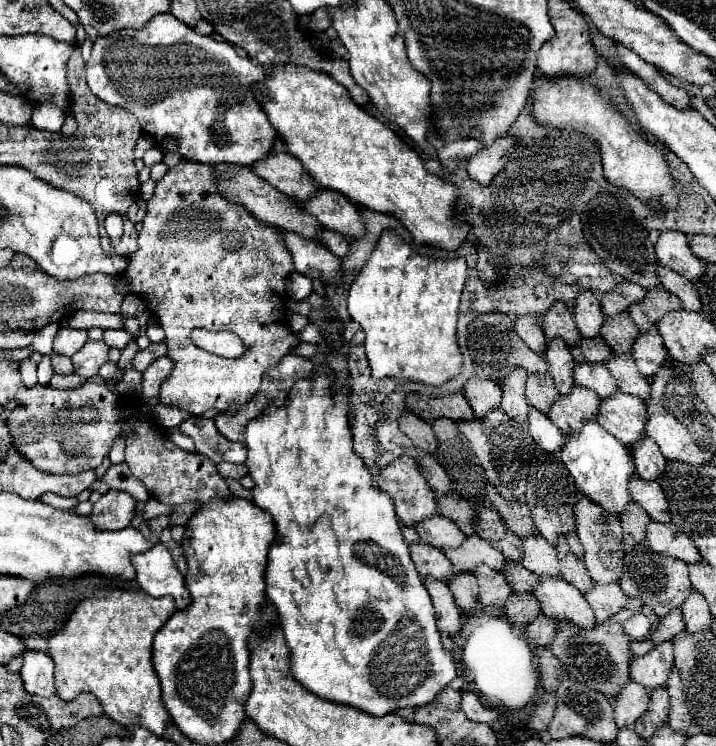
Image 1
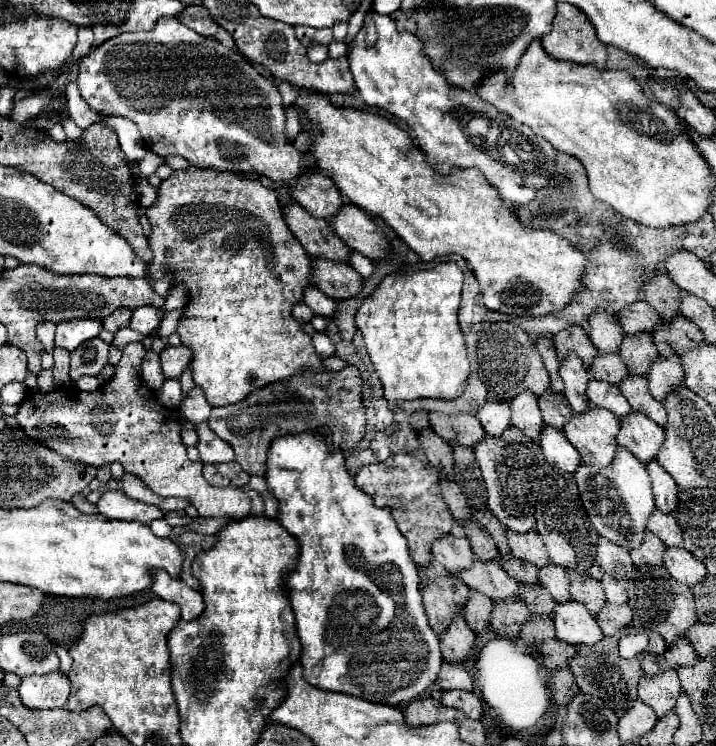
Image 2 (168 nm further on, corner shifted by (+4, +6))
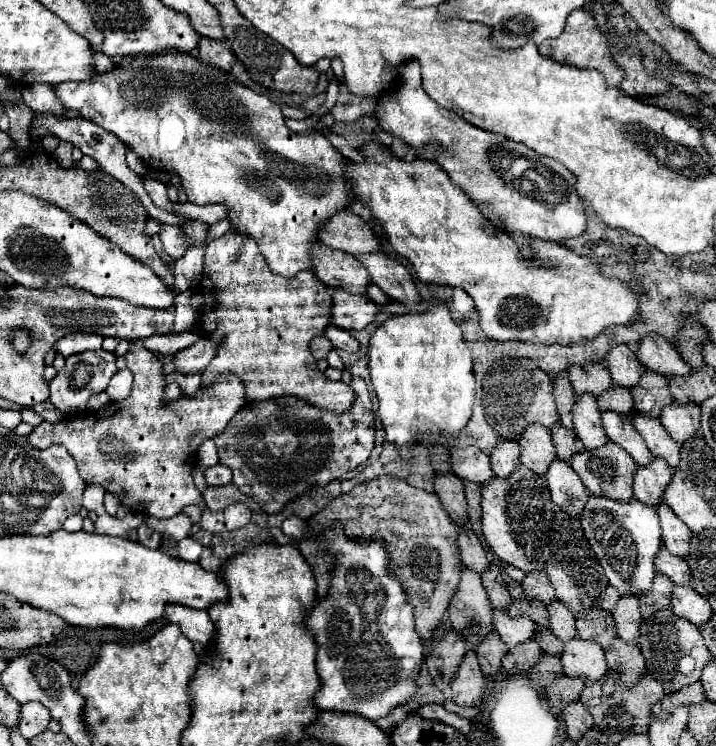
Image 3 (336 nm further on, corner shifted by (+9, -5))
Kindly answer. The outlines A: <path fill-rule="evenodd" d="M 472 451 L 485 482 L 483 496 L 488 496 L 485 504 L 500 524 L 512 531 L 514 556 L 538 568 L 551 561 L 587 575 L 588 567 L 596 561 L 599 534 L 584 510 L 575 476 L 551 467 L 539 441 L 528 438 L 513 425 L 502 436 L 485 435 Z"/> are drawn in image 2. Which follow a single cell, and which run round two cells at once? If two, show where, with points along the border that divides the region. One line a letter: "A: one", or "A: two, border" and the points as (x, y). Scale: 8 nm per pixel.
A: two, border (512, 531), (523, 533), (531, 530), (535, 531), (541, 537), (551, 560)

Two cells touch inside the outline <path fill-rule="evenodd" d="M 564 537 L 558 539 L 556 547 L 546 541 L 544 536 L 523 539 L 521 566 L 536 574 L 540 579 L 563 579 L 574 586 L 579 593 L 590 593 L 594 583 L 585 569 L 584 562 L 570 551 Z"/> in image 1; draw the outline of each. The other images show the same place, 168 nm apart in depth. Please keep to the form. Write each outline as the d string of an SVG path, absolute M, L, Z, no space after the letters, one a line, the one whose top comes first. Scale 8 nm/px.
M541 534L523 539L523 556L520 565L540 579L561 579L556 547L549 544Z
M564 537L559 538L556 543L561 579L574 586L574 589L579 590L582 595L586 595L594 587L592 577L588 569L585 569L583 560L573 554L568 546Z

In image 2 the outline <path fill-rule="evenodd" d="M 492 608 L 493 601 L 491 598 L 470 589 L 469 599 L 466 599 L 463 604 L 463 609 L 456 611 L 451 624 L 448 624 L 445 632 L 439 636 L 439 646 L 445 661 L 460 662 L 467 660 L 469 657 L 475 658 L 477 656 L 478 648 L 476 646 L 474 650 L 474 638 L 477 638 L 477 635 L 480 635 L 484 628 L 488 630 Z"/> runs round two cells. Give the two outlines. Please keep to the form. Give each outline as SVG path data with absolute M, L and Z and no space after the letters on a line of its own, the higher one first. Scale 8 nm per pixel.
M470 589L469 599L463 604L461 614L466 621L466 624L474 630L475 634L480 635L480 632L488 630L490 623L491 609L493 601L481 592Z
M457 610L453 616L453 620L451 620L451 624L448 624L445 632L439 636L439 646L442 657L447 662L465 661L469 657L475 658L478 653L478 648L476 646L474 650L474 638L477 638L477 634L475 634L474 630L466 624L461 611Z

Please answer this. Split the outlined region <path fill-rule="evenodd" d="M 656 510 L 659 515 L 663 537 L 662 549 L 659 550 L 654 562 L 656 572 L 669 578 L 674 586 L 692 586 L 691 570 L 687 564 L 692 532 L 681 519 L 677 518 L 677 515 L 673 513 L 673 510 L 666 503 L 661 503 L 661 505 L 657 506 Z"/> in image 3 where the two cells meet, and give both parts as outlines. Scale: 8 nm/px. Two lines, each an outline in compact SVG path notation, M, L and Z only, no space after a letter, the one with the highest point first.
M661 503L656 510L662 528L663 546L671 555L687 560L692 539L689 527L677 518L677 515L666 503Z
M665 546L659 550L654 564L656 572L669 578L674 586L692 586L691 570L687 560L671 555Z

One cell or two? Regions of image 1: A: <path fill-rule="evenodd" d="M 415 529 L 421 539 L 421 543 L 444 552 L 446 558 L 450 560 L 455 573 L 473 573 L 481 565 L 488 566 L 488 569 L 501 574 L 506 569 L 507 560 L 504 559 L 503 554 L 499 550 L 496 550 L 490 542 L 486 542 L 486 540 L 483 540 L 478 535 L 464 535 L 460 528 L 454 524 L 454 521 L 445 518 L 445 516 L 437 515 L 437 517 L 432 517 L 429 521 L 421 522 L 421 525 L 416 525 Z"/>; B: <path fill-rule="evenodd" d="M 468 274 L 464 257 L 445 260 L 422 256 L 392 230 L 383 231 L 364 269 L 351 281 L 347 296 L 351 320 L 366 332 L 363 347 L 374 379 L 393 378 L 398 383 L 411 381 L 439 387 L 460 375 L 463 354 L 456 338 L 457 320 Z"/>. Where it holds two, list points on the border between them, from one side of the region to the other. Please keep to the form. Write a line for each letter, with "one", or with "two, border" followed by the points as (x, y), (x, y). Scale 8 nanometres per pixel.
A: two, border (466, 536), (459, 547), (444, 548), (442, 550)
B: one

